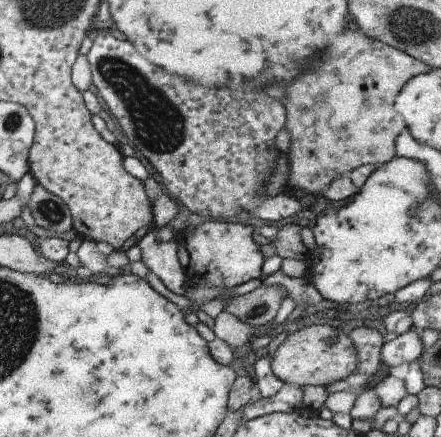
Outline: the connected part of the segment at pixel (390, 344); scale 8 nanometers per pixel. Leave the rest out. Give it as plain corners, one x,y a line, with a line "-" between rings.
414,330
406,331
397,337
388,338
382,349
383,363
398,366
402,362
416,361
423,350
421,338

